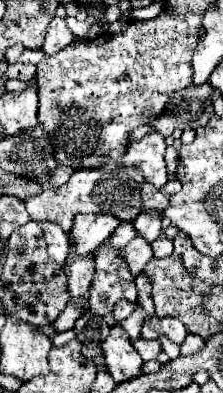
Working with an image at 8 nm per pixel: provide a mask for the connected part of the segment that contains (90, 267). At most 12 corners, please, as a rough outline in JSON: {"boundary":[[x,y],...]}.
{"boundary":[[69,251],[65,271],[71,297],[87,297],[95,253]]}

